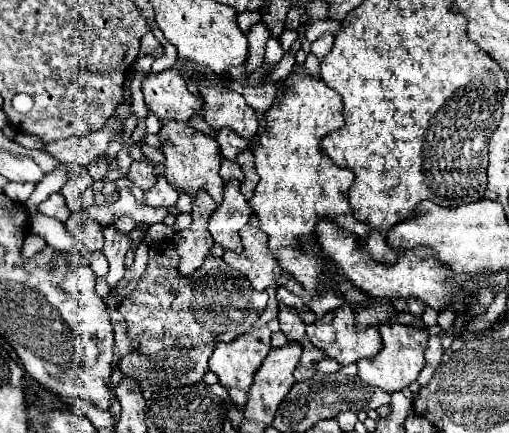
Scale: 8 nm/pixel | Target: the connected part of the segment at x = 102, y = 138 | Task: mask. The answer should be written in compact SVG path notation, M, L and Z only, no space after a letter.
M109 118L103 130L97 130L83 138L67 138L67 140L45 144L45 152L49 152L59 162L79 162L87 166L105 154L109 142L119 130L121 130L119 122L115 118Z

